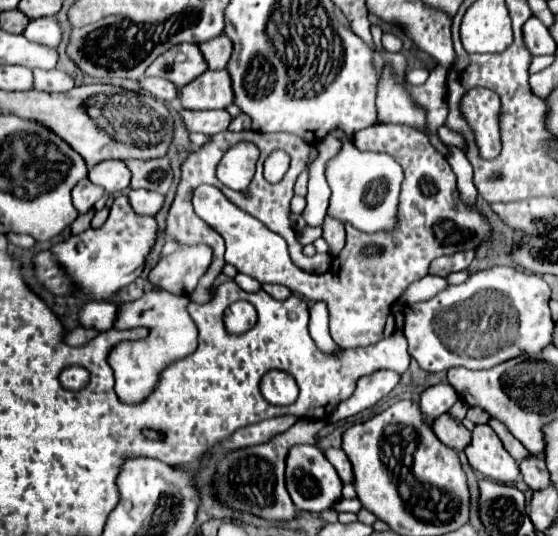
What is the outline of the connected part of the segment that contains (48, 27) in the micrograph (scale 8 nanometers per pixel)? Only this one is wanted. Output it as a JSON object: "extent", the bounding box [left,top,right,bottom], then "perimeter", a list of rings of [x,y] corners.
{"extent":[24,18,62,48],"perimeter":[[[56,18],[30,20],[30,24],[24,30],[24,36],[32,42],[56,48],[62,40],[62,26],[56,22]]]}

